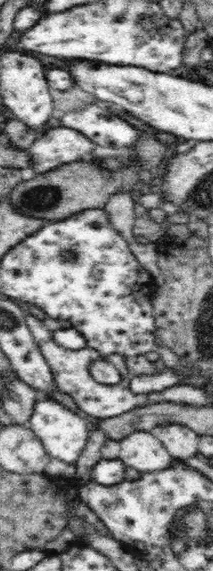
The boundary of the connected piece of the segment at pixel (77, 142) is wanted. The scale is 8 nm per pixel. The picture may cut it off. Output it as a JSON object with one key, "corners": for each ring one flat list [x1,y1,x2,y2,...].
{"corners":[[68,126,48,129,28,149,30,170,44,174,64,163,90,158,94,147,88,136]]}

